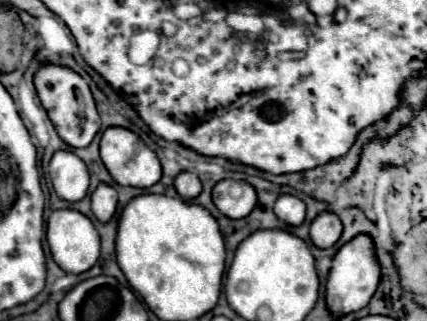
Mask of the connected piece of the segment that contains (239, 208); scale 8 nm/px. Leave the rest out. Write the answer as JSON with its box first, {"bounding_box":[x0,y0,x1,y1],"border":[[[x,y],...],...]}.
{"bounding_box":[213,180,257,220],"border":[[[221,180],[213,188],[213,204],[223,216],[239,220],[251,214],[257,204],[257,194],[243,180]]]}

